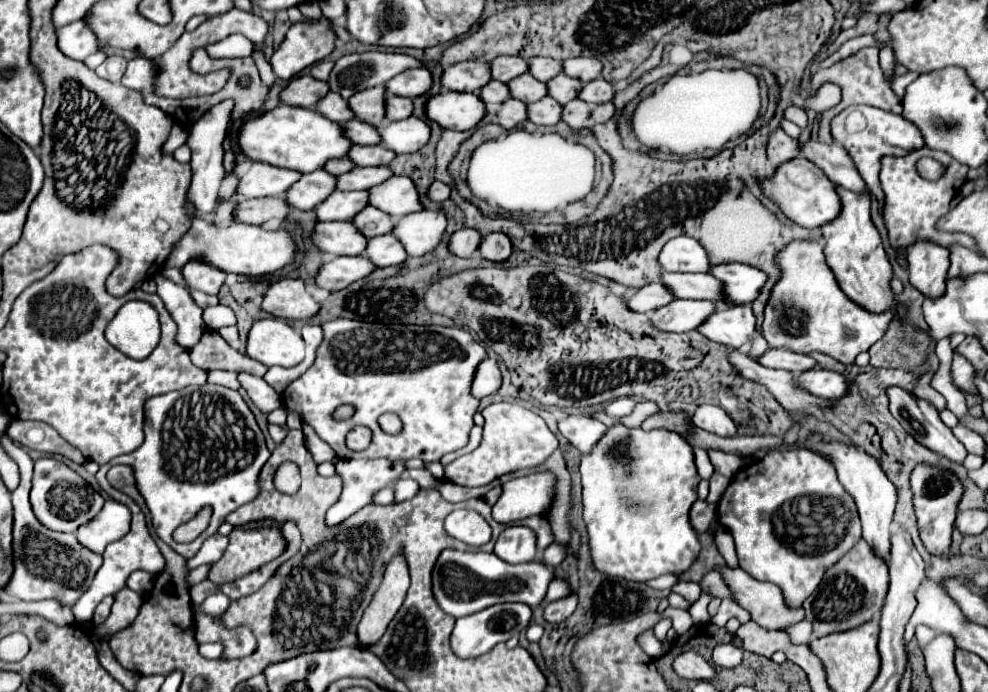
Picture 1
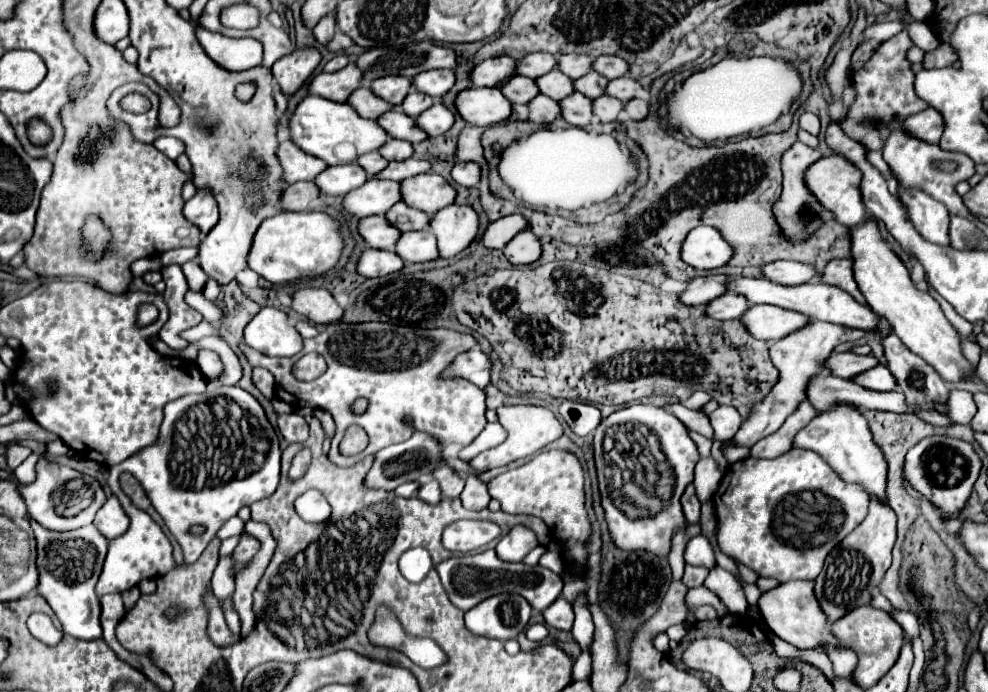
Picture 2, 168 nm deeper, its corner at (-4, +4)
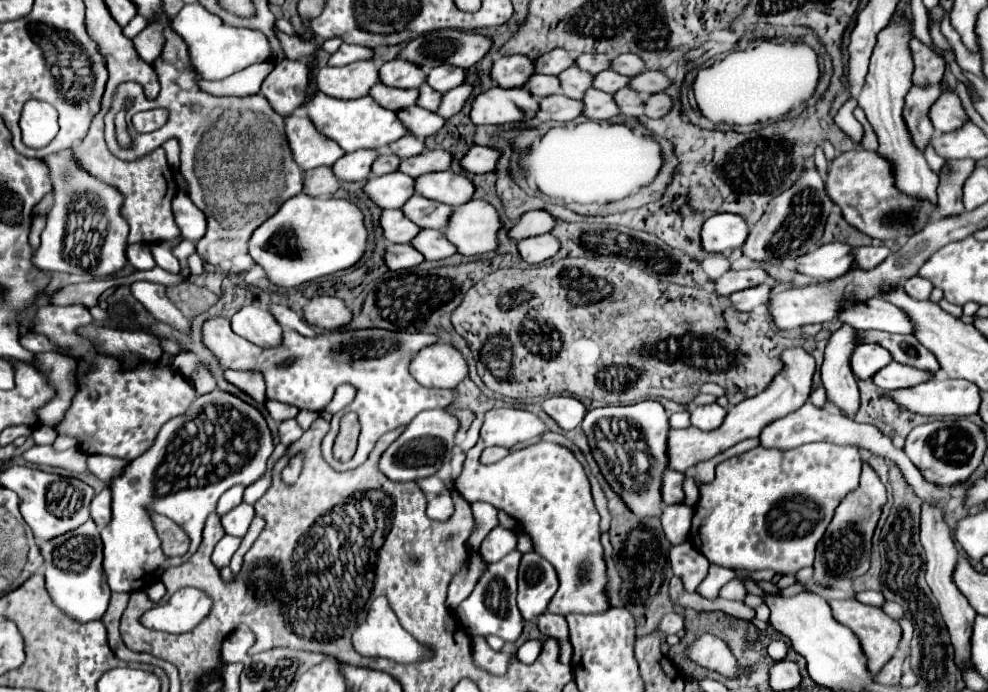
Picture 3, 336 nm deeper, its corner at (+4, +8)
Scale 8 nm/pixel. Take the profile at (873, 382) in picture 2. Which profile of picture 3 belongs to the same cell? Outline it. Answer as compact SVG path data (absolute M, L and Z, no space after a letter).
M890 363L872 377L872 383L880 387L882 391L894 391L894 389L904 389L904 387L914 387L928 379L930 379L930 373L920 373L918 369L912 369L908 365Z

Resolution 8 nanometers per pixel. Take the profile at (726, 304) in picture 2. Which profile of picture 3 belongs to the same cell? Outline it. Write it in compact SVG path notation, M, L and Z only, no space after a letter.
M764 283L764 285L756 285L756 287L736 291L728 299L736 311L752 311L758 305L768 303L768 297L770 297L770 285Z

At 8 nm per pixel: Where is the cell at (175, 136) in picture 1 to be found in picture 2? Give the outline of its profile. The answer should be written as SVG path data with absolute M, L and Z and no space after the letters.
M160 137L154 141L154 147L160 149L162 153L166 153L170 159L178 159L182 153L184 153L184 143L180 139L174 139L174 137Z

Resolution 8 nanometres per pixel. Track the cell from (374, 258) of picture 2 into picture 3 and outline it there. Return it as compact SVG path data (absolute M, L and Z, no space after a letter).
M392 243L386 245L384 263L392 271L408 269L408 267L414 267L422 261L424 261L424 257L420 253L416 253L416 249L412 249L410 245L392 245Z

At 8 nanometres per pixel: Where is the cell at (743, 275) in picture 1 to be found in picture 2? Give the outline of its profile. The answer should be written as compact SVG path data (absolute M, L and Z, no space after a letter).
M774 261L762 267L766 279L782 283L782 285L798 285L812 281L818 273L810 263L800 261Z

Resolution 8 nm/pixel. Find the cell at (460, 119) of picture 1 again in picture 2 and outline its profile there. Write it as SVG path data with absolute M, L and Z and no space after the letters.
M466 89L456 99L458 113L470 123L490 127L506 121L512 115L512 103L494 89Z

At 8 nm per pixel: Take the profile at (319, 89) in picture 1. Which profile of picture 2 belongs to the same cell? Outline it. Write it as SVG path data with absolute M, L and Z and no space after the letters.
M352 57L342 71L336 71L336 73L322 71L320 75L316 75L310 83L310 93L330 101L344 103L348 101L352 91L360 87L360 83L362 83L362 73L360 69L356 69L356 57Z

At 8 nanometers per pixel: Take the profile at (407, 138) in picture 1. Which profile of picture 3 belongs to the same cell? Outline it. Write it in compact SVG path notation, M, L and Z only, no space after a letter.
M460 85L456 89L450 89L442 95L442 101L440 101L440 107L434 111L438 117L444 117L444 119L450 119L452 115L456 115L466 99L472 95L472 87L470 85Z

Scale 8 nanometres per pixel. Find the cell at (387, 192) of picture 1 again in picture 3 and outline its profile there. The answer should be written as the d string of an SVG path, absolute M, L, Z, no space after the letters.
M436 171L416 177L414 191L426 199L458 207L472 197L474 187L464 175L456 175L452 171Z

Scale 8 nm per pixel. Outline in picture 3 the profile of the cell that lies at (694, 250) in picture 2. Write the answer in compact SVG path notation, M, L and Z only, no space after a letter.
M720 213L704 221L700 229L700 245L708 253L724 253L742 247L748 237L748 225L734 213Z

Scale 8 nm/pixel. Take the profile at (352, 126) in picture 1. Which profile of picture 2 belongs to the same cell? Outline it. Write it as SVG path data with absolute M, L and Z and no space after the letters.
M394 109L390 113L384 113L384 117L378 119L380 125L384 125L384 129L390 133L390 137L394 139L406 139L410 143L420 143L424 139L428 139L428 133L424 133L424 129L420 129L416 125L416 119L408 117L404 111Z

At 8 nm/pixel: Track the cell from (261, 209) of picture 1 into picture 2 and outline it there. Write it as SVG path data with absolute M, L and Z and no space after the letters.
M298 181L286 185L282 195L282 207L286 211L306 211L308 203L320 195L320 189L314 181Z

